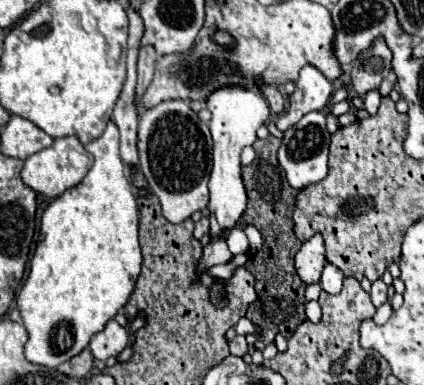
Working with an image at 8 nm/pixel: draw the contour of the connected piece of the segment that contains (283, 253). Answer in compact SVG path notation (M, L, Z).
M270 136L266 140L256 140L254 142L254 150L256 150L256 158L250 166L242 168L242 180L248 192L248 208L242 214L242 220L246 224L252 224L260 230L262 238L264 238L264 246L260 252L256 252L252 256L252 260L246 264L246 270L256 278L256 302L250 304L246 318L262 328L262 338L256 342L256 348L264 350L266 344L274 342L276 334L282 334L286 338L290 338L296 330L298 324L302 324L306 320L304 314L304 306L306 306L306 298L304 298L304 288L306 284L300 280L300 276L296 274L294 268L294 256L298 252L298 248L302 246L302 242L296 238L294 234L294 222L292 222L292 212L294 212L294 200L298 196L298 190L294 190L280 164L276 158L276 152L280 148L280 140Z

